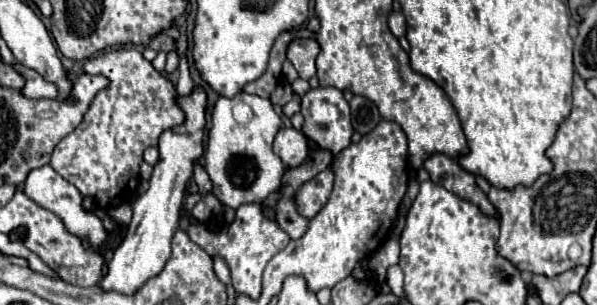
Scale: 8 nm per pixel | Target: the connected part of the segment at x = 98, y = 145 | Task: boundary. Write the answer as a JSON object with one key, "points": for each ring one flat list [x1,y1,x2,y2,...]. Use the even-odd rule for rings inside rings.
{"points":[[127,47,117,51,105,51,84,64,84,73,103,75,109,79,109,85,101,89,89,105,83,121,79,123,79,131,69,133,51,155,51,167,69,183,73,183,83,197,93,197,95,203,103,209,113,209,121,203,131,201,139,183,139,165,143,163,143,151,147,147,157,147,159,135,167,129,173,129,185,121,185,113,177,105,177,91,173,83,141,55,139,49]]}

